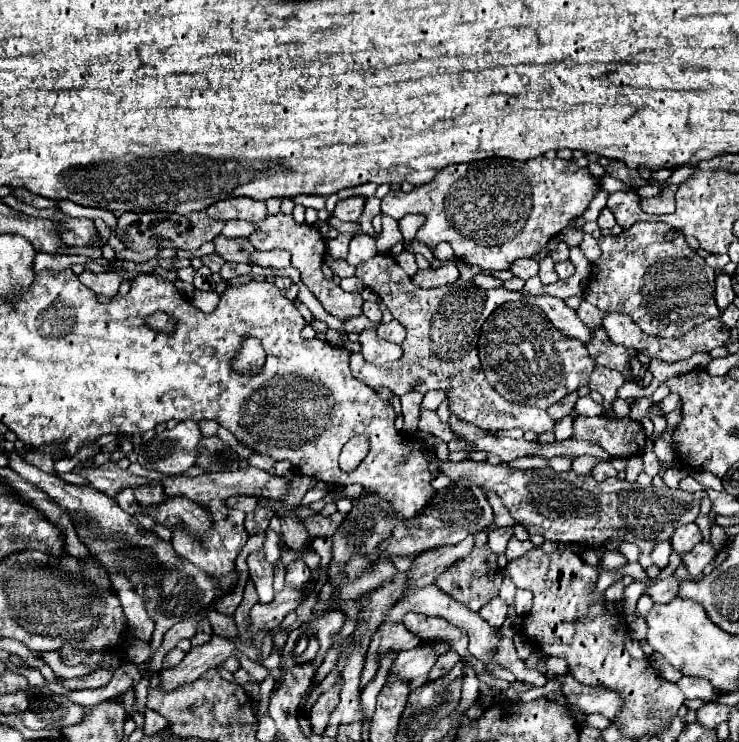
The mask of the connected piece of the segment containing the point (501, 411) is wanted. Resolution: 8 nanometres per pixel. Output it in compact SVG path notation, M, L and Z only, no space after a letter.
M577 246L571 248L571 262L576 270L569 279L543 286L536 275L525 282L521 292L511 292L505 290L503 286L493 290L481 290L461 278L455 284L447 284L443 288L423 290L411 282L411 278L395 264L391 256L377 254L375 260L357 266L357 276L365 282L367 288L381 296L385 306L391 310L393 318L405 326L407 336L403 340L403 360L395 364L385 364L383 368L375 368L367 364L361 354L351 354L353 376L371 386L373 390L385 386L397 396L403 396L411 390L419 390L423 394L429 390L445 390L447 398L451 400L449 406L451 414L459 416L459 420L475 424L481 430L495 432L521 428L523 432L535 432L537 436L553 432L555 420L549 418L545 410L539 410L535 406L513 404L491 388L479 364L477 338L487 316L503 302L521 300L521 294L523 298L549 294L562 300L571 296L580 297L582 293L580 282L582 278L589 276L591 262L581 254Z

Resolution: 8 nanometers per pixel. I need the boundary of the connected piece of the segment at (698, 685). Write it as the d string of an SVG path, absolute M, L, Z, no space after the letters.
M683 676L677 686L681 688L681 692L685 694L685 698L703 698L703 700L713 700L719 696L719 692L715 692L715 688L711 688L711 684L707 684L707 680L699 680L699 678L687 678Z

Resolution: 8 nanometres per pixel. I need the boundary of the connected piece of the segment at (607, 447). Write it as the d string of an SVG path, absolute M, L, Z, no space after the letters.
M578 416L573 420L573 440L587 440L599 444L611 458L643 456L647 436L641 422L631 418Z

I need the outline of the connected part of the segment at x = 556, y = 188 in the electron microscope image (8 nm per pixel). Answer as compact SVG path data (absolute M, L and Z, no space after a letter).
M537 156L533 160L511 160L511 158L487 158L471 164L457 164L443 168L429 184L421 184L411 192L391 190L381 200L381 212L399 220L403 214L425 214L427 222L415 234L417 242L427 244L435 250L439 242L449 242L455 256L463 262L487 268L487 270L509 270L517 258L533 258L539 254L549 238L557 236L573 218L579 218L589 202L599 192L597 178L587 168L579 168L573 160L547 160Z

